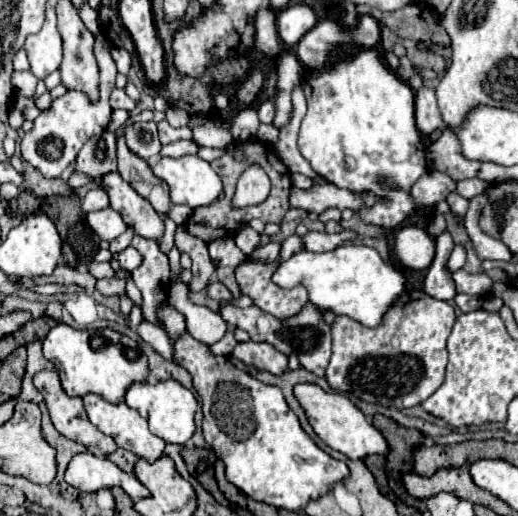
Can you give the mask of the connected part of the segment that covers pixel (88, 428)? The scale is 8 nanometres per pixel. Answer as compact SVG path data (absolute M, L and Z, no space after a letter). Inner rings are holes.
M41 370L33 376L33 384L35 388L43 394L45 398L45 404L47 404L47 410L51 414L51 422L53 426L69 440L75 440L75 442L81 442L91 454L95 456L109 456L111 452L115 452L115 440L107 434L103 434L97 426L93 426L85 414L85 408L83 408L83 400L81 398L71 398L65 394L65 390L61 388L61 382L59 382L59 376L55 370Z

